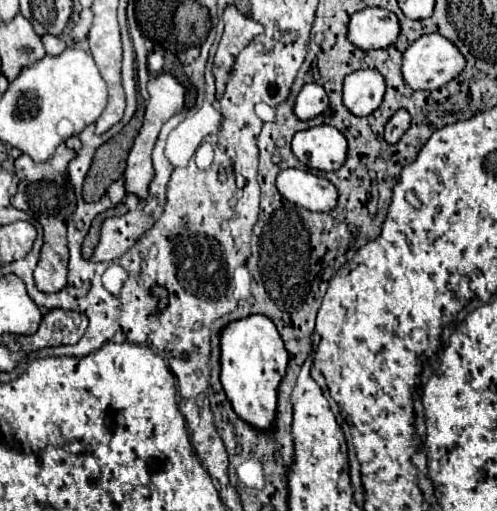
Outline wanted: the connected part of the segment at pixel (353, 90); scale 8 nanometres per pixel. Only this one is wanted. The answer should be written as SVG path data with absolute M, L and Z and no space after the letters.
M376 69L354 71L344 79L342 103L352 115L366 117L380 107L384 93L386 93L386 83Z

